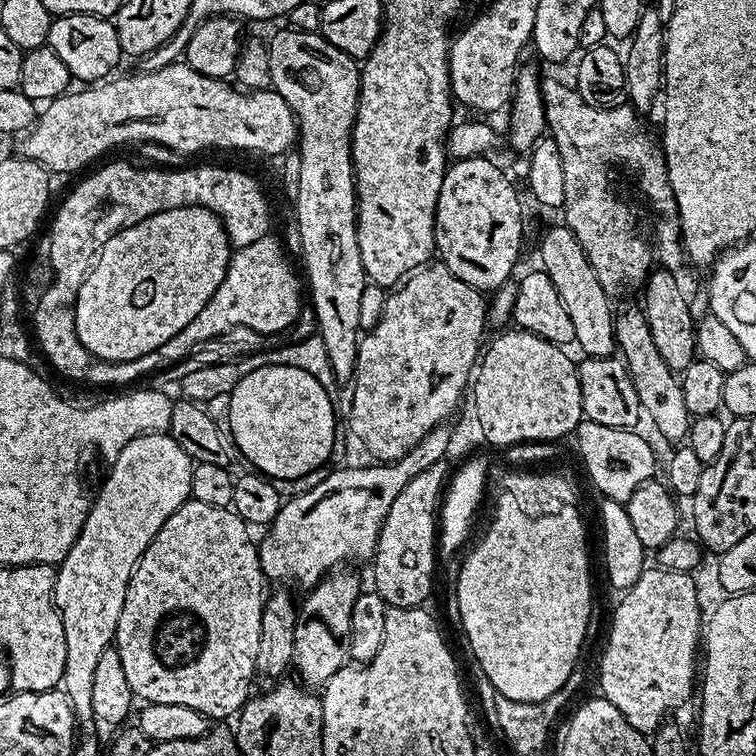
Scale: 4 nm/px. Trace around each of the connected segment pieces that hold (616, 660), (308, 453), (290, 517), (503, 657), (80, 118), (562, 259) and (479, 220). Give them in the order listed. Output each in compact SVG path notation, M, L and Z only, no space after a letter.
M648 566L645 567L644 573L641 574L641 576L638 578L638 582L634 582L634 586L630 589L627 589L623 593L624 596L620 600L620 605L616 608L616 613L612 616L612 629L608 632L608 641L604 644L604 653L600 656L600 692L599 695L603 697L605 700L609 700L616 709L620 711L622 714L622 718L626 718L626 722L630 722L630 726L634 726L634 730L638 730L639 732L643 732L645 734L652 734L656 731L657 728L660 727L662 722L665 721L665 718L676 708L682 706L683 704L687 703L688 701L691 701L694 696L694 688L692 692L692 679L697 679L698 676L698 649L701 647L702 644L702 616L700 620L700 596L698 593L696 593L696 584L694 581L692 581L693 577L689 575L689 573L686 572L675 572L674 570L666 570L665 568L659 567L659 566Z
M283 362L261 363L252 373L246 374L233 386L228 403L228 428L240 447L240 452L249 460L255 471L273 481L300 480L320 468L332 456L336 444L336 412L332 409L329 389L318 382L302 366L295 368Z
M440 423L426 438L418 442L409 450L403 458L395 462L372 462L369 468L340 468L337 472L329 474L325 480L317 482L313 488L305 490L301 496L296 496L293 500L285 499L281 503L278 514L267 525L264 537L259 537L258 551L260 553L260 569L264 571L265 581L272 580L293 580L296 584L301 584L304 590L315 588L319 580L324 579L329 572L339 569L347 560L371 561L376 555L376 543L380 537L380 527L390 510L394 506L394 498L402 494L406 482L422 470L430 470L430 466L441 463L445 459L448 447L452 444L452 432L448 429L447 423Z
M494 508L493 517L493 520L488 524L488 529L484 532L484 537L473 546L472 553L460 564L460 573L456 576L456 612L460 615L460 624L464 627L464 636L468 639L473 654L476 655L476 664L484 671L485 678L497 688L495 691L501 696L516 700L516 702L538 703L550 698L570 678L572 671L575 670L580 660L580 647L583 646L584 639L588 636L588 623L592 620L592 572L588 569L588 540L584 537L585 521L582 516L572 516L572 512L564 512L564 516L552 516L552 520L524 520L524 516L520 516L520 512L516 512L516 508Z
M177 62L170 66L162 66L162 70L154 70L153 72L145 72L137 70L133 76L120 76L105 79L103 82L93 83L91 86L80 86L75 90L69 90L64 95L47 101L43 105L42 111L36 117L36 123L23 133L20 144L19 155L26 160L37 160L43 167L47 168L49 173L56 172L76 172L79 168L87 169L91 160L99 158L103 152L108 152L111 148L116 148L119 144L128 144L131 140L153 140L156 144L165 144L168 148L173 148L176 152L200 152L203 148L241 148L244 152L261 152L264 156L275 156L280 158L289 151L297 143L298 129L296 127L296 116L290 110L290 106L286 106L286 98L282 98L282 94L278 94L275 90L241 90L239 87L228 88L229 81L227 79L215 80L206 74L198 74L198 70L194 70L187 62Z
M559 227L550 229L541 238L539 267L550 278L550 282L554 282L554 290L558 290L558 298L562 298L562 302L566 306L566 314L570 314L570 322L574 322L575 343L580 344L581 350L584 351L583 355L585 357L611 356L617 351L613 301L602 286L602 282L598 282L598 274L594 274L594 266L590 266L578 238L574 238L574 234L568 227Z
M488 158L457 160L444 174L436 207L439 259L462 282L488 294L512 278L524 242L524 212L516 188Z

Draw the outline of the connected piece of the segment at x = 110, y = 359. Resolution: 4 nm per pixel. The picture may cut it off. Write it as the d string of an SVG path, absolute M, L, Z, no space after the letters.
M197 204L178 206L174 210L162 210L142 222L132 224L130 227L122 229L121 232L114 233L100 248L100 255L96 257L91 272L84 277L82 290L76 299L76 333L82 346L86 346L86 350L90 350L93 358L109 364L130 362L134 358L142 358L146 354L158 350L158 346L162 346L162 342L170 342L170 338L174 338L178 334L178 330L186 330L186 326L190 326L190 322L194 322L194 318L198 318L202 306L206 306L206 302L210 302L210 298L214 298L214 290L218 290L218 286L222 286L222 278L226 278L226 270L228 263L232 261L233 251L233 246L228 241L228 231L224 228L220 217L212 213L210 209Z

